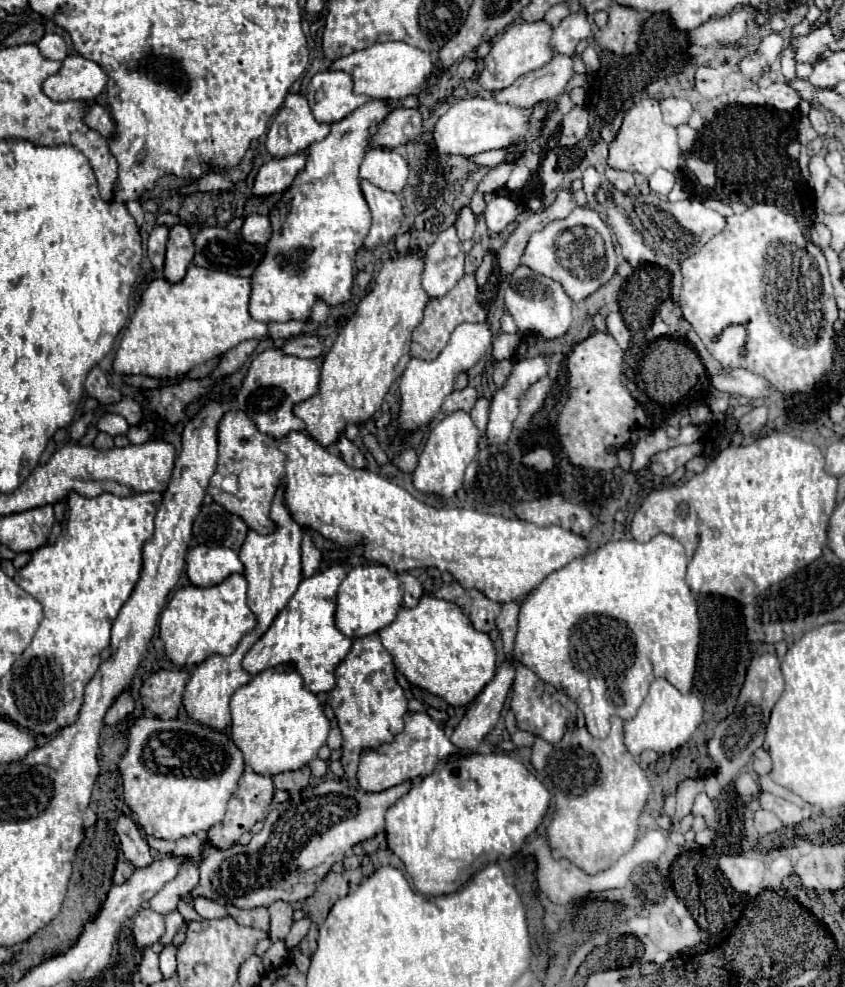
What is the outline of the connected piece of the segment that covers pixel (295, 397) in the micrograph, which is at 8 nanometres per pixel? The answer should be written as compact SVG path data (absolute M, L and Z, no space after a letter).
M264 350L260 352L242 382L242 388L236 394L236 406L244 410L256 428L272 438L284 438L286 434L298 430L304 432L306 424L294 416L294 406L302 400L308 400L316 394L320 382L320 370L314 360L302 360L296 356L284 356L280 350Z

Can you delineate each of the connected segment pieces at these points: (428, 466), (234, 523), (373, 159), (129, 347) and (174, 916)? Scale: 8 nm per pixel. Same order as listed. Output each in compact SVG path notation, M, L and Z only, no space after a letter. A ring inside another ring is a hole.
M462 410L448 414L442 422L434 426L434 430L428 436L428 442L420 454L418 466L412 474L414 488L426 496L436 494L440 498L452 498L462 488L464 470L476 458L476 454L478 454L478 430L470 414Z
M216 502L202 506L200 514L194 520L194 536L198 544L204 546L224 546L240 550L246 534L248 526Z
M374 148L366 152L360 164L360 178L372 182L386 192L400 194L408 180L408 164L394 150Z
M190 266L186 278L178 284L172 284L164 278L150 282L116 350L114 372L142 374L152 378L180 378L200 364L206 364L214 358L222 358L228 350L232 350L244 340L258 340L258 342L268 340L268 324L254 320L248 312L250 292L252 284L248 278L198 266Z
M172 910L172 912L166 914L164 918L166 918L166 932L164 932L164 936L160 938L160 944L162 944L162 946L166 946L166 944L172 942L174 934L178 932L178 928L180 928L182 922L184 922L184 918L182 918L182 914L180 914L178 910Z

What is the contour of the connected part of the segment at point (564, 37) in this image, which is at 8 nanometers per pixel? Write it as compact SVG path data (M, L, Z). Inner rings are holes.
M580 8L574 14L568 14L556 28L554 28L554 36L552 36L552 46L556 48L556 52L560 54L572 54L578 46L580 40L590 38L592 30L590 30L590 20L588 20L588 12L584 8Z

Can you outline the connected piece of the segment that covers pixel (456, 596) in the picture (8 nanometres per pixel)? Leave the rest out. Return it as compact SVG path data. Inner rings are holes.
M452 582L452 584L444 584L436 594L452 594L448 600L458 604L464 610L464 614L468 614L476 630L486 634L494 630L494 620L500 612L500 604L488 600L482 592L464 590L458 582Z

